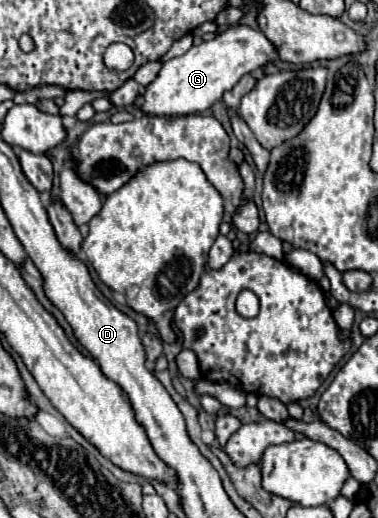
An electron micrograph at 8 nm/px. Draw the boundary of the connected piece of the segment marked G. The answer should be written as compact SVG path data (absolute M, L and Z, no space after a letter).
M231 25L215 39L193 45L187 53L165 61L159 77L145 89L141 109L149 115L191 115L209 109L243 75L275 61L279 49L259 31L247 25Z

